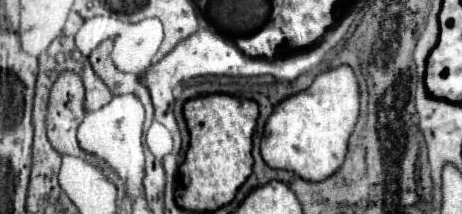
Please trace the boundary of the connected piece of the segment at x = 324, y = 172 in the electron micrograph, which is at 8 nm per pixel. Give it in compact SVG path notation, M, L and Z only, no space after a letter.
M337 66L319 74L313 84L279 102L265 122L261 156L271 168L287 170L303 180L321 182L333 176L347 152L349 136L359 114L359 84L349 66Z

